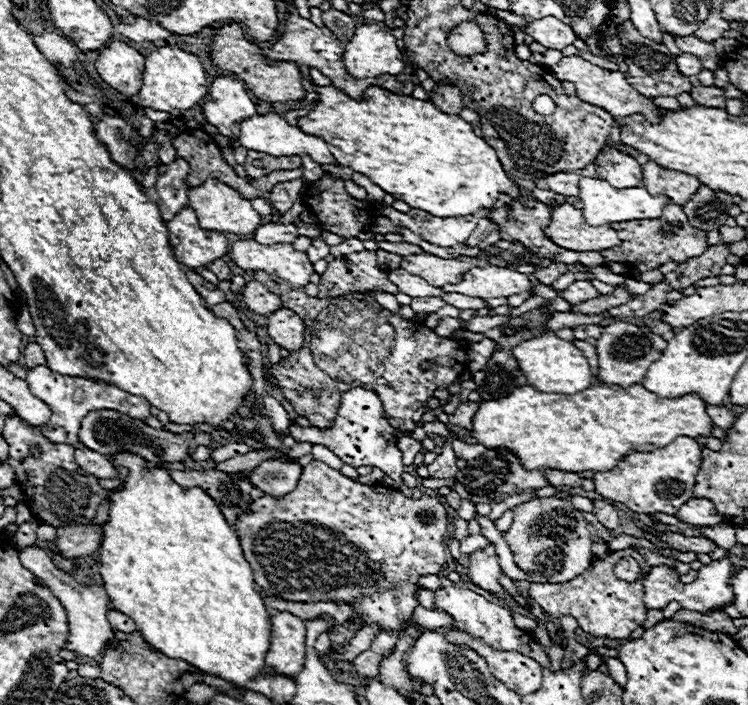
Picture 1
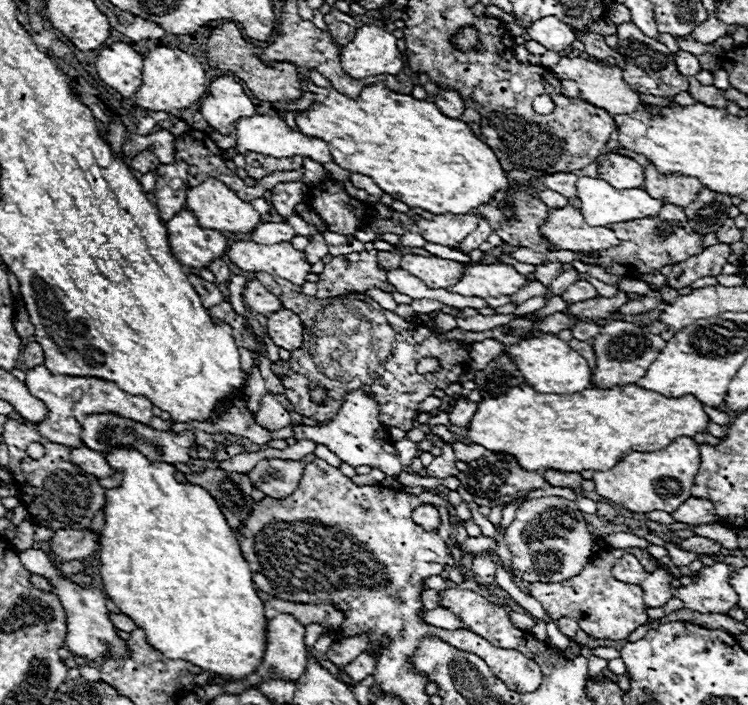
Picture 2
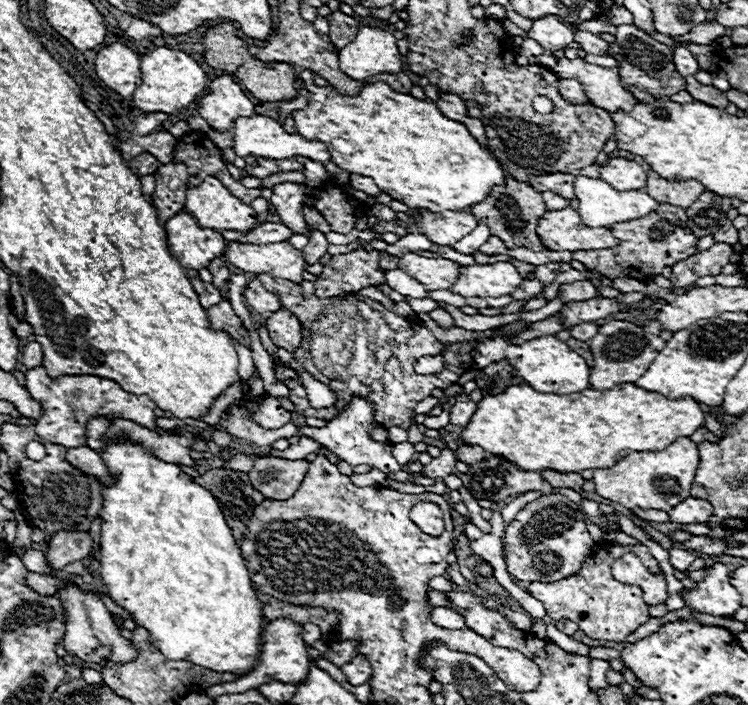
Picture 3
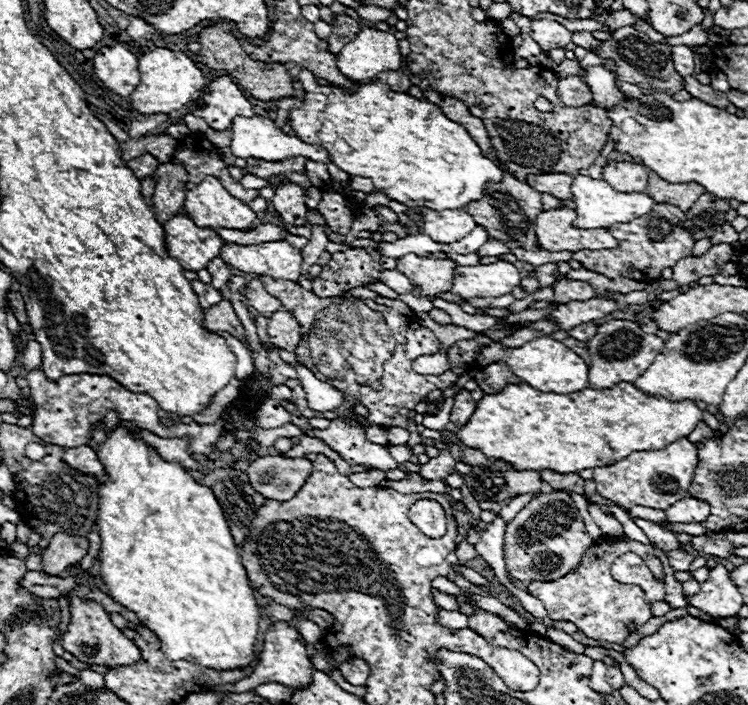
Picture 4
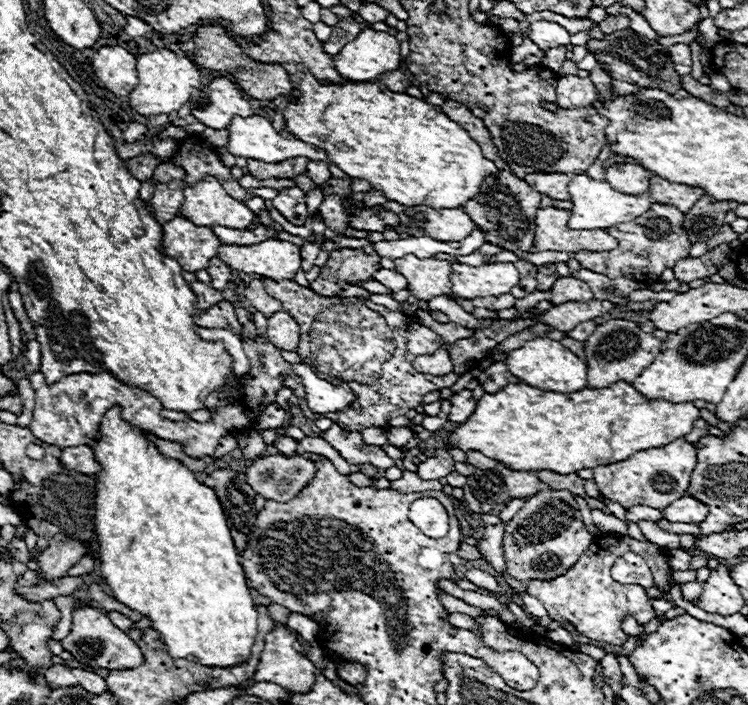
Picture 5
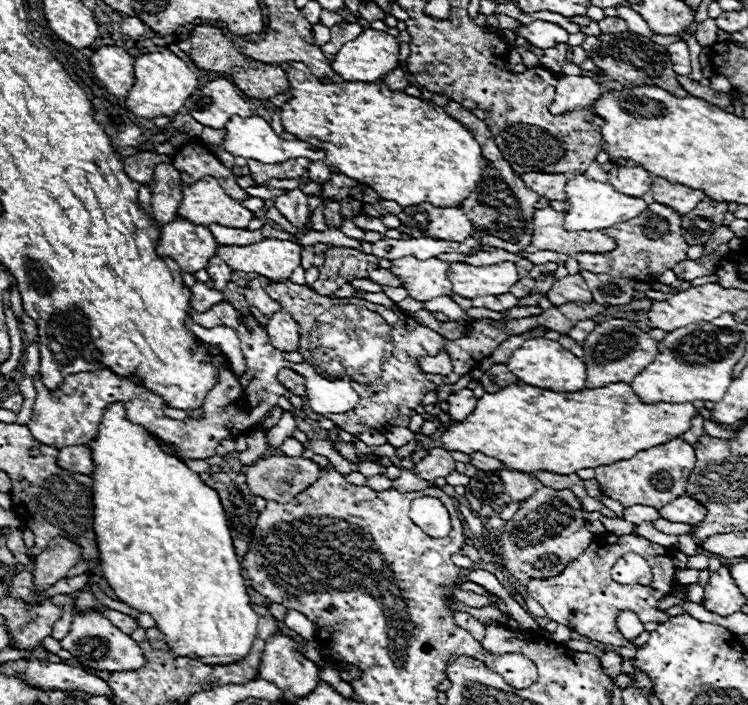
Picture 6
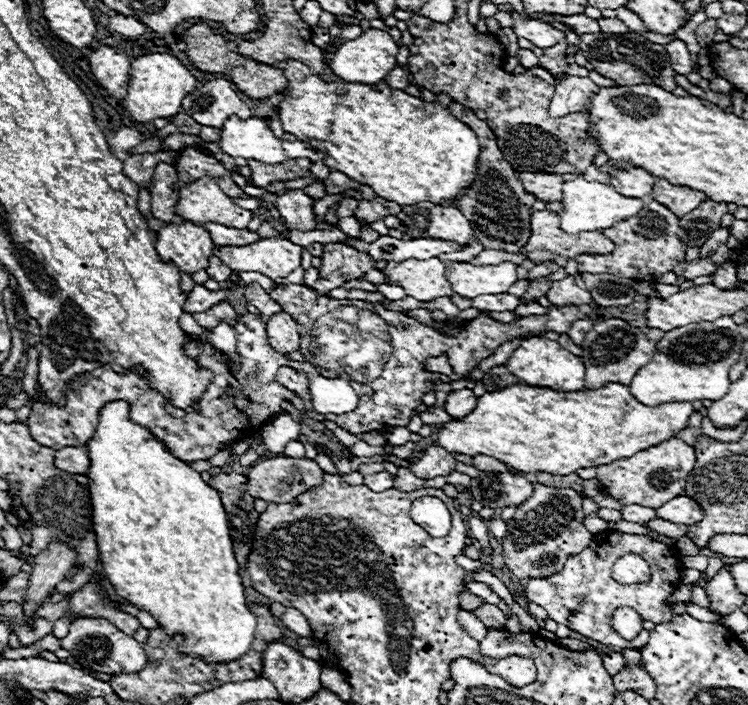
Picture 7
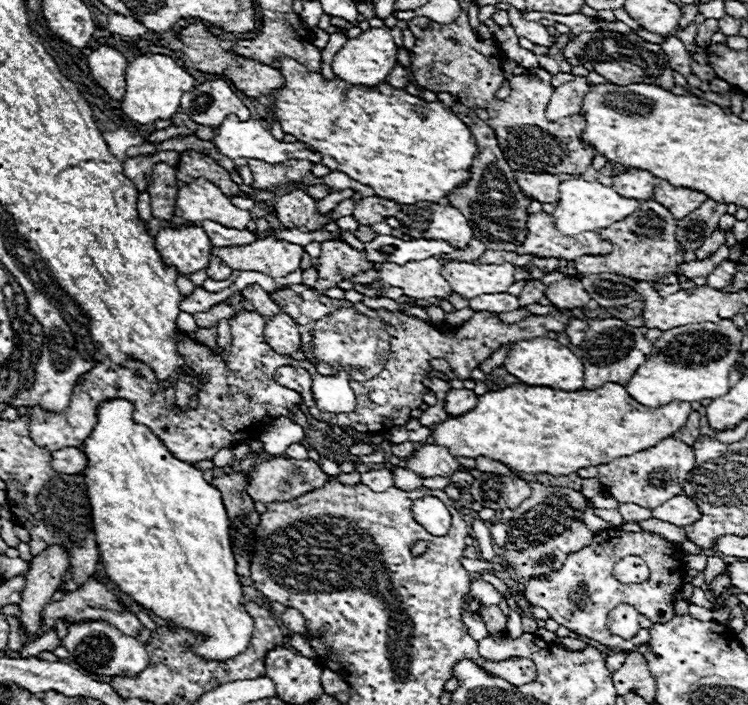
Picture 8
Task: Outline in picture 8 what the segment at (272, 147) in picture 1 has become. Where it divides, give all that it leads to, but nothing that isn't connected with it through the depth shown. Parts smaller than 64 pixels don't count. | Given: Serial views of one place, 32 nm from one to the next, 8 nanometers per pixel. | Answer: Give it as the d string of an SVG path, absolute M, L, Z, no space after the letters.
M230 114L224 118L224 122L220 126L214 126L212 128L214 132L214 138L212 138L212 144L216 146L216 150L228 158L254 158L254 160L262 160L262 162L268 162L268 164L280 164L280 162L286 162L290 158L296 158L296 160L310 160L312 164L318 164L322 160L322 156L314 150L310 150L306 144L302 142L294 142L294 144L286 144L286 142L278 142L258 120L246 120L246 122L240 122L238 116Z

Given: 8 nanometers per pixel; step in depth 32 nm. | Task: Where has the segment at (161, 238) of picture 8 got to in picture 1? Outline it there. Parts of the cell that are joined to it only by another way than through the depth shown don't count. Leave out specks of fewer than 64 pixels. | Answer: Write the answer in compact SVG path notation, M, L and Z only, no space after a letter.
M188 206L182 208L172 220L168 220L166 226L172 252L180 264L200 268L228 252L226 236L216 230L200 228L194 210Z

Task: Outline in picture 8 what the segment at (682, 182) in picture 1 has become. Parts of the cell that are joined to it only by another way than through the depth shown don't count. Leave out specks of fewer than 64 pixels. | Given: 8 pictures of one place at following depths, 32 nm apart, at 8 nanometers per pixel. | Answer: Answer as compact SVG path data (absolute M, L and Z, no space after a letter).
M660 180L656 186L656 192L654 192L654 200L660 202L662 206L666 206L676 220L682 220L690 212L700 208L702 202L706 202L708 198L702 192L686 190L686 188L674 188L666 180Z

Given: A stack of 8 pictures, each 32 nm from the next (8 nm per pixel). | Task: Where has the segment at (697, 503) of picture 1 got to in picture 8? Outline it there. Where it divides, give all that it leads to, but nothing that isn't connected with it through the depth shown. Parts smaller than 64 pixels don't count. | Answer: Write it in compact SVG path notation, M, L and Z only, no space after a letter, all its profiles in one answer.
M678 494L676 498L670 498L662 506L654 508L652 514L656 520L670 522L674 526L686 526L686 524L696 522L700 518L698 506L694 506L694 502L682 494Z

